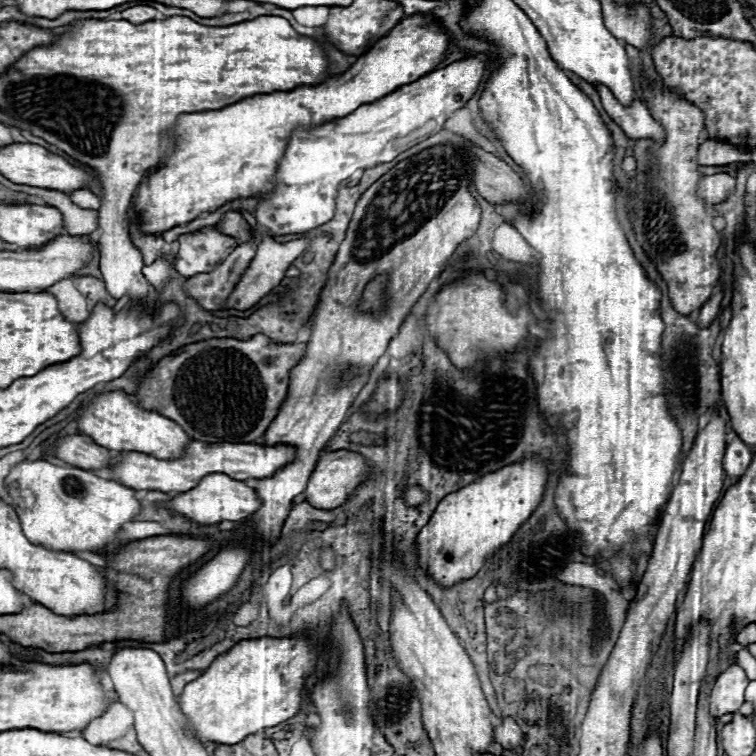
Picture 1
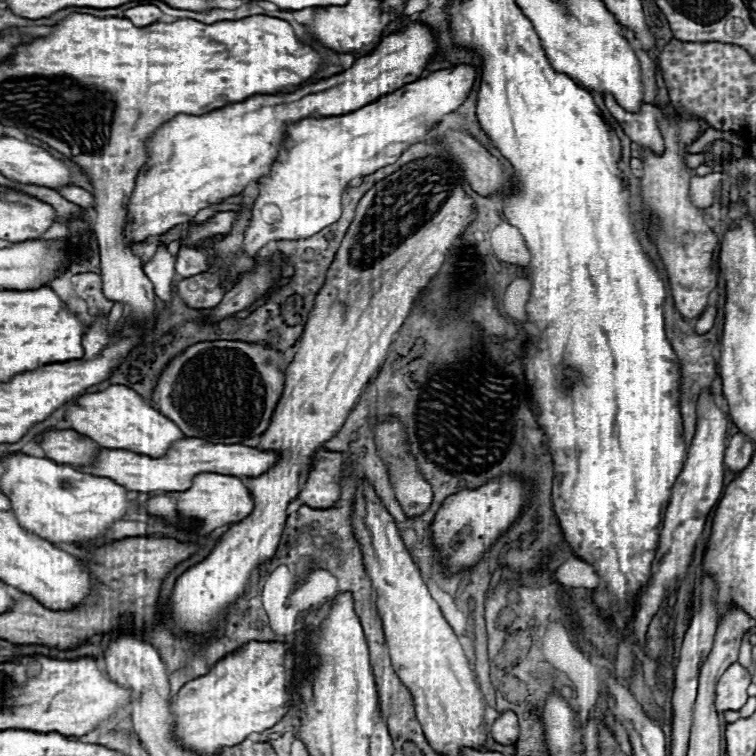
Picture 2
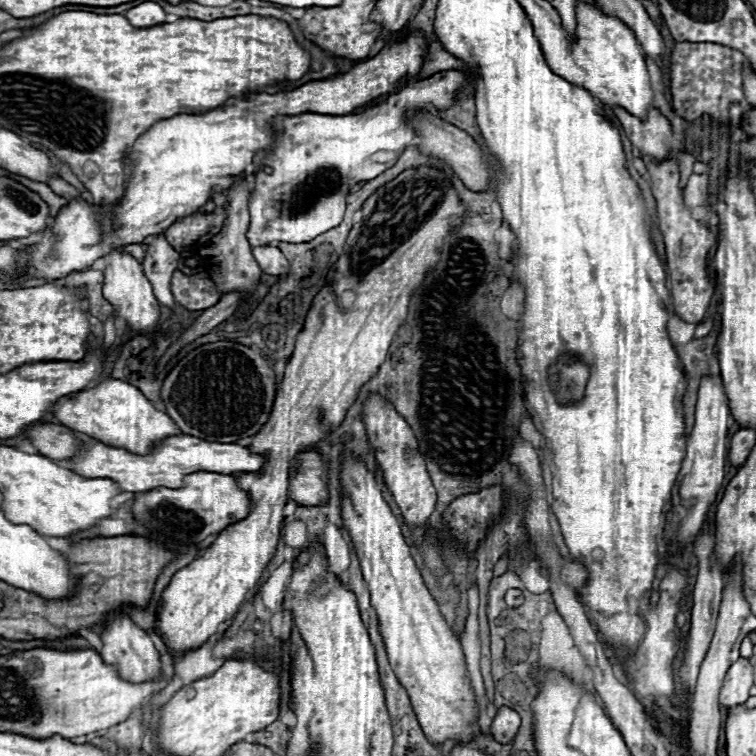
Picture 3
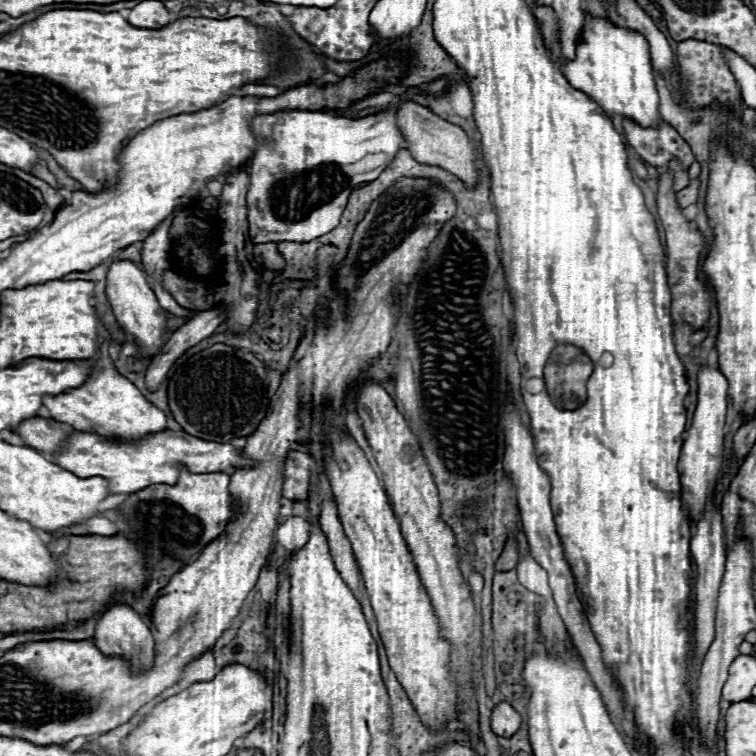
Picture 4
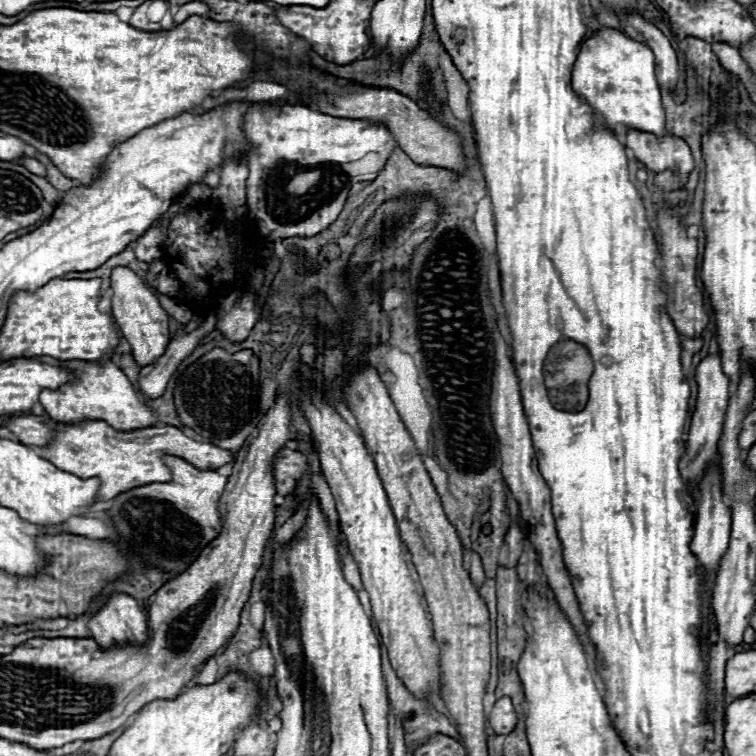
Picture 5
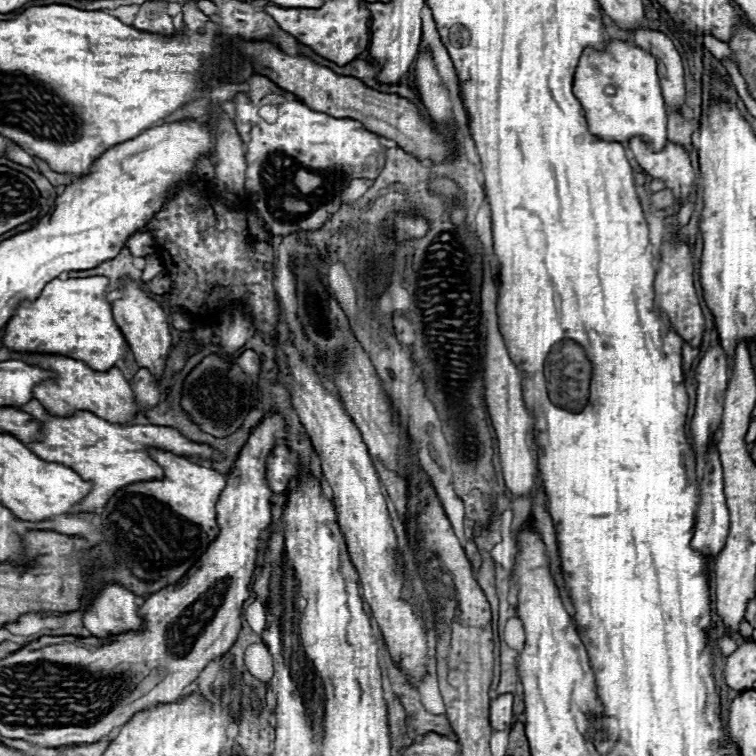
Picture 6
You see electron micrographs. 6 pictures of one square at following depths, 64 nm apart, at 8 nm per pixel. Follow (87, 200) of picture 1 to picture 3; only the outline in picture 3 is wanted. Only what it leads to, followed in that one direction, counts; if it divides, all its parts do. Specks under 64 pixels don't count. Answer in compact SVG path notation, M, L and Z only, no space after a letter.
M48 178L48 186L50 186L56 194L60 194L60 196L70 196L70 198L82 196L74 186L70 186L68 182L64 182L62 178Z

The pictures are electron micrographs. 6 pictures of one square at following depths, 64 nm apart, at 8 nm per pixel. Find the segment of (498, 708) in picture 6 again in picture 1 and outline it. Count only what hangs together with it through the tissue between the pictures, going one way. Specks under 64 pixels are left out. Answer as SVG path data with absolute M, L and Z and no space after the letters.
M506 716L496 728L494 728L494 738L498 744L502 744L504 748L518 748L520 740L522 740L522 732L518 728L518 724L514 722L512 716Z

